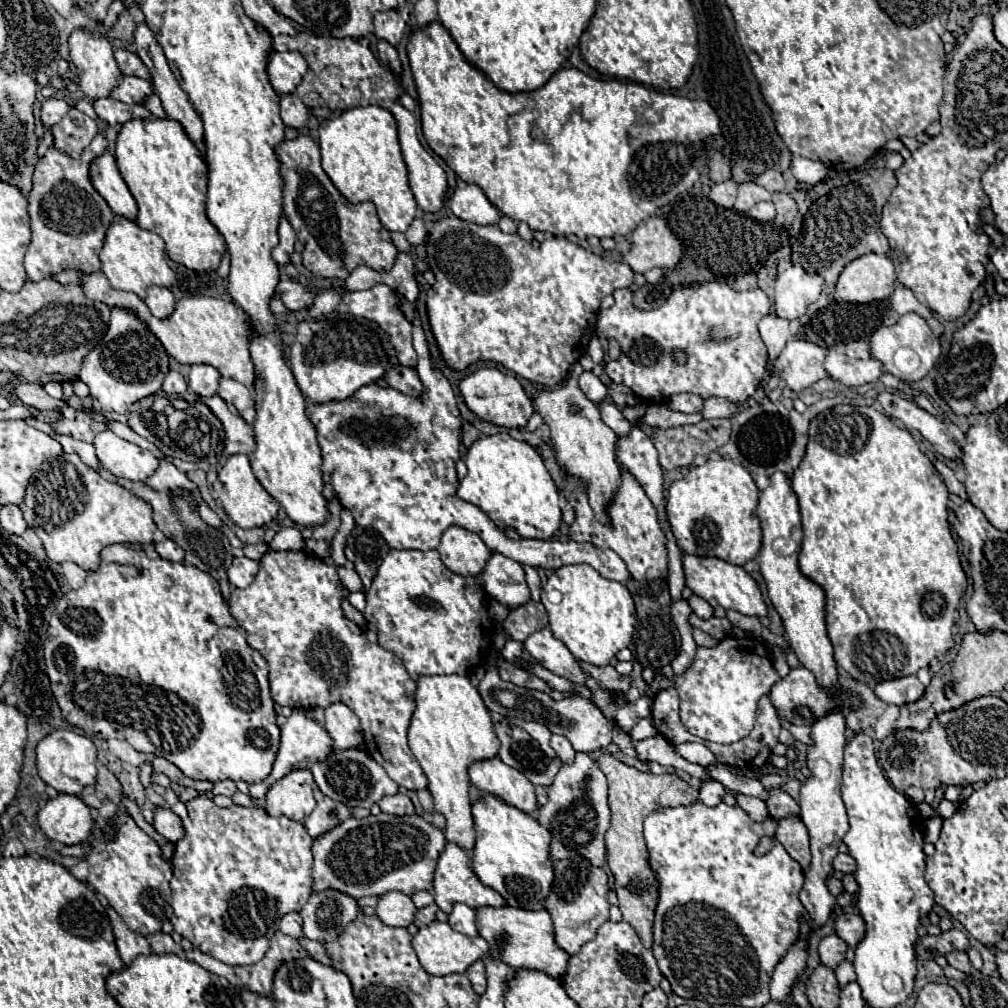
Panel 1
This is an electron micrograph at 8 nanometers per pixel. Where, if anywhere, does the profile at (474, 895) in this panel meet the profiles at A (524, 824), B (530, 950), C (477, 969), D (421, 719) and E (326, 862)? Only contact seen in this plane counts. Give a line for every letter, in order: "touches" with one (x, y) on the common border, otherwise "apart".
A: touches (484, 883)
B: touches (491, 906)
C: apart
D: touches (459, 846)
E: touches (436, 865)

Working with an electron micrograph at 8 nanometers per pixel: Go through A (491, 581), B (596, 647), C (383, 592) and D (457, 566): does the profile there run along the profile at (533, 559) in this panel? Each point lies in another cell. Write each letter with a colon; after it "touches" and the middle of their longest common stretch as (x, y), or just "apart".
A: touches (508, 557)
B: touches (591, 567)
C: touches (413, 549)
D: touches (466, 529)

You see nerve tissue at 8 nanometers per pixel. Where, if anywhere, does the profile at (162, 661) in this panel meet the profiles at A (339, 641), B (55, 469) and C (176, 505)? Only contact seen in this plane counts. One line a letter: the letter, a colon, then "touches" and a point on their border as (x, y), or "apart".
A: touches (253, 649)
B: touches (107, 546)
C: touches (211, 575)

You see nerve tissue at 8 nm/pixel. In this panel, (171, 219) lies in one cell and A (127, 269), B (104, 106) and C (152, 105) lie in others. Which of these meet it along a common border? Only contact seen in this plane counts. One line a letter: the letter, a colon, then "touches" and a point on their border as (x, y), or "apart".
A: touches (157, 235)
B: touches (135, 117)
C: touches (158, 117)

